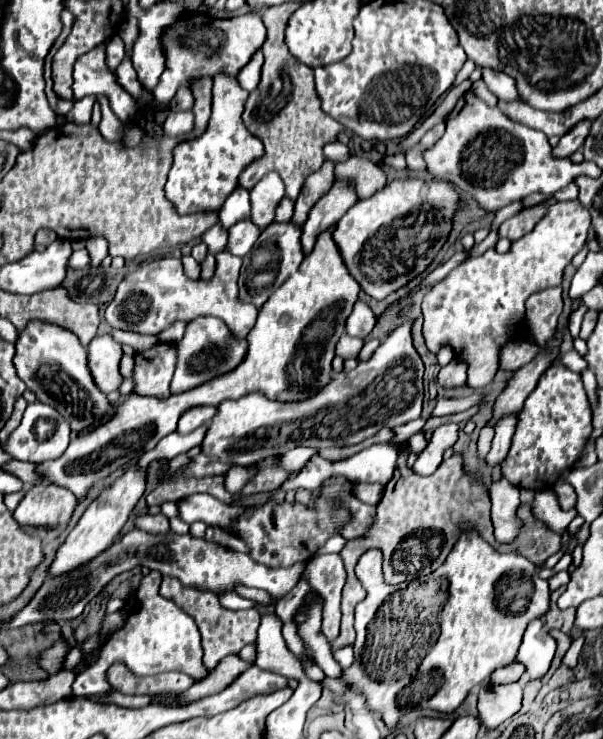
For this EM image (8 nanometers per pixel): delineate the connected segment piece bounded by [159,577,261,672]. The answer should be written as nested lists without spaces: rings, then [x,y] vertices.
[[[163,577],[160,594],[179,604],[189,616],[193,616],[199,632],[201,632],[201,648],[203,648],[203,664],[211,672],[215,666],[229,654],[239,654],[239,650],[247,644],[257,642],[257,628],[261,624],[261,614],[255,608],[249,610],[227,610],[219,604],[217,594],[209,590],[183,586],[177,578]]]

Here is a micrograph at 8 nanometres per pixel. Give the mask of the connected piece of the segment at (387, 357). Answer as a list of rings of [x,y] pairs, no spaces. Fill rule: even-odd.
[[[411,322],[395,328],[367,362],[345,372],[333,372],[331,382],[315,396],[299,402],[269,400],[251,392],[239,400],[219,406],[217,418],[209,424],[203,440],[203,454],[215,454],[239,466],[249,466],[273,454],[285,454],[295,446],[351,446],[375,436],[381,428],[395,428],[421,416],[423,404],[423,362],[413,348]]]

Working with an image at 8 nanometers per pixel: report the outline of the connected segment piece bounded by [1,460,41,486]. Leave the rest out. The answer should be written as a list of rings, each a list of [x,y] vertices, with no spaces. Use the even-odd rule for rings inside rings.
[[[11,460],[7,464],[1,466],[5,472],[17,476],[19,480],[23,480],[23,484],[37,484],[41,482],[41,478],[35,474],[35,464],[29,464],[29,462],[17,462],[17,460]]]

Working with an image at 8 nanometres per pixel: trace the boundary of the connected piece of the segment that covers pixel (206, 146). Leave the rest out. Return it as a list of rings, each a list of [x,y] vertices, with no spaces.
[[[217,74],[213,78],[213,114],[203,136],[181,142],[173,150],[173,168],[165,184],[167,198],[175,204],[179,214],[193,214],[201,210],[219,210],[225,198],[237,188],[241,170],[263,154],[261,140],[253,138],[241,122],[243,106],[249,92],[241,88],[237,76]]]

